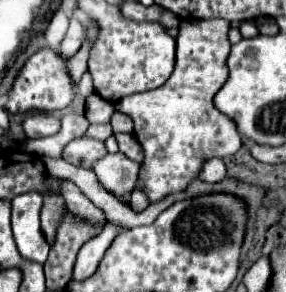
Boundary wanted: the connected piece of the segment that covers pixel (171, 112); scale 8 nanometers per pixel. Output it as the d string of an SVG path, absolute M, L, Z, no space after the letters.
M209 19L209 21L181 21L179 35L177 35L177 61L175 69L165 81L165 85L143 91L143 93L133 93L125 97L123 101L115 103L115 109L121 113L127 113L133 123L135 123L135 139L141 143L145 159L139 169L139 181L137 185L141 191L147 195L149 203L157 203L169 195L183 195L187 185L199 177L199 171L205 161L219 157L231 157L239 151L241 147L241 135L237 133L237 127L229 117L225 117L221 111L215 109L213 105L213 95L221 89L221 85L227 79L227 65L225 59L229 55L229 21L221 19Z

